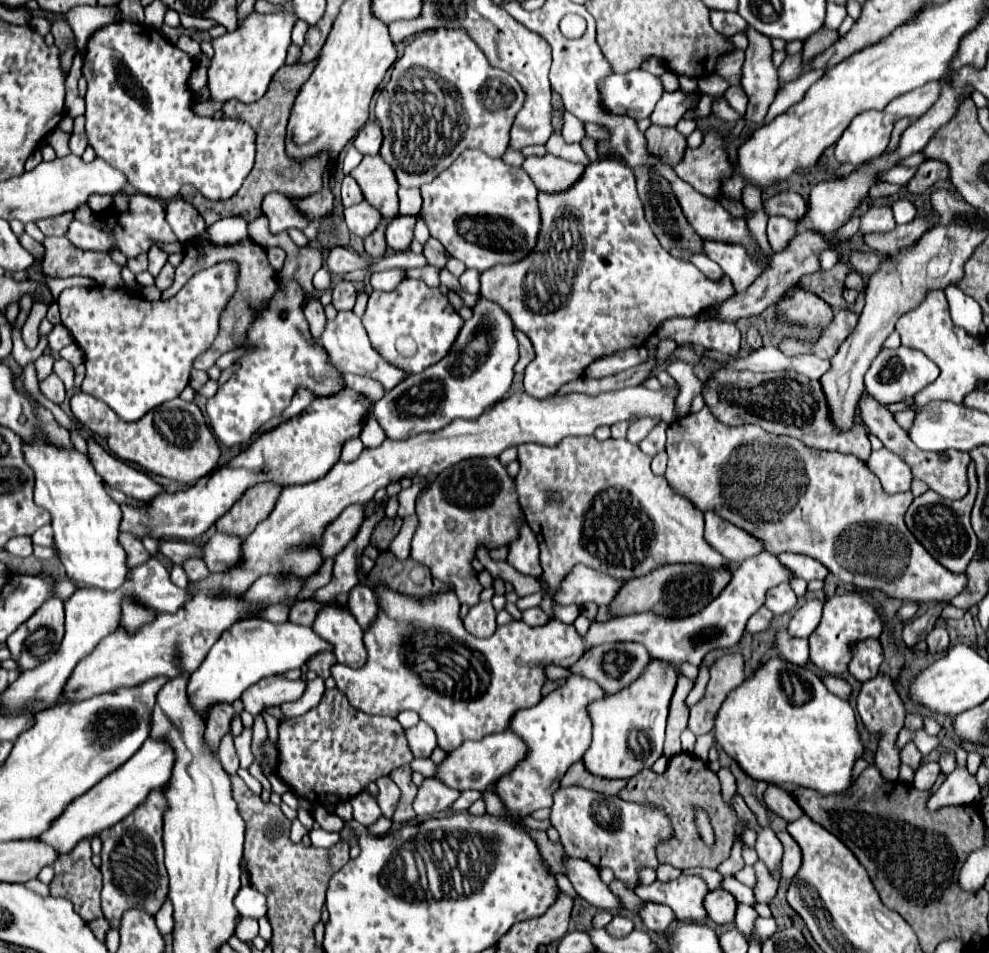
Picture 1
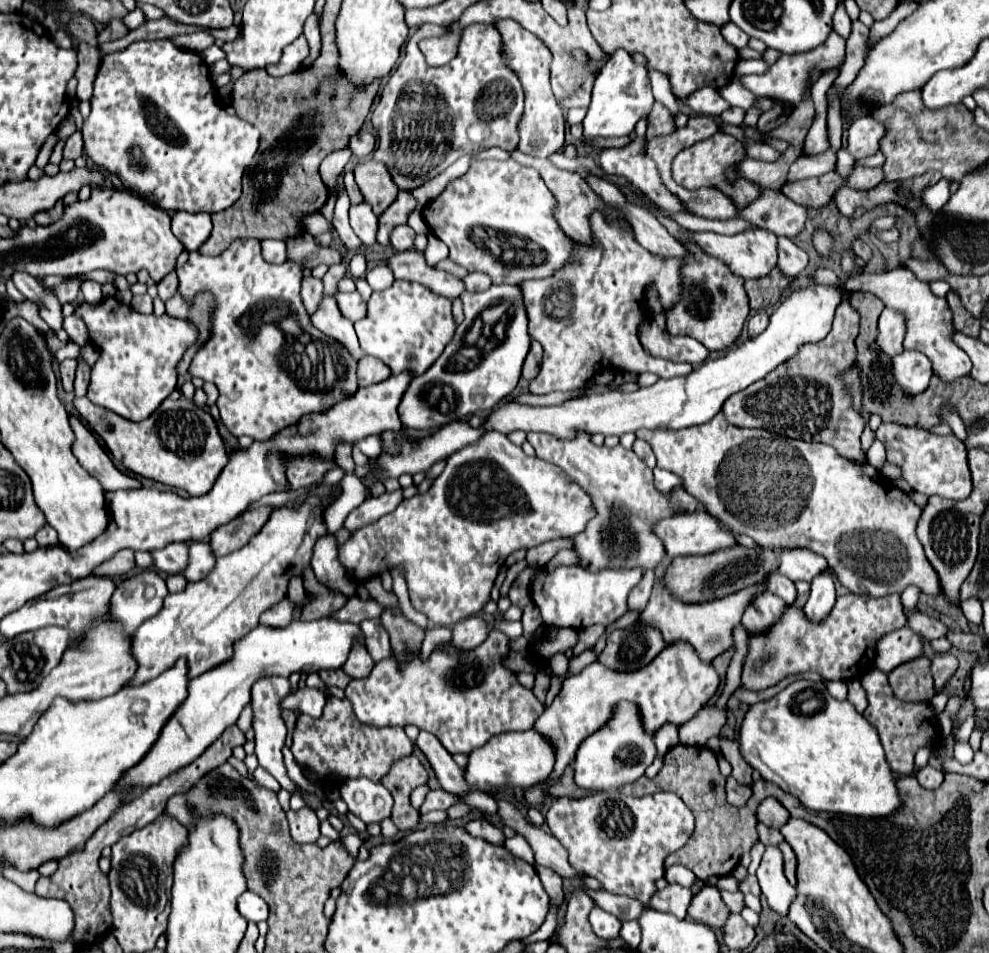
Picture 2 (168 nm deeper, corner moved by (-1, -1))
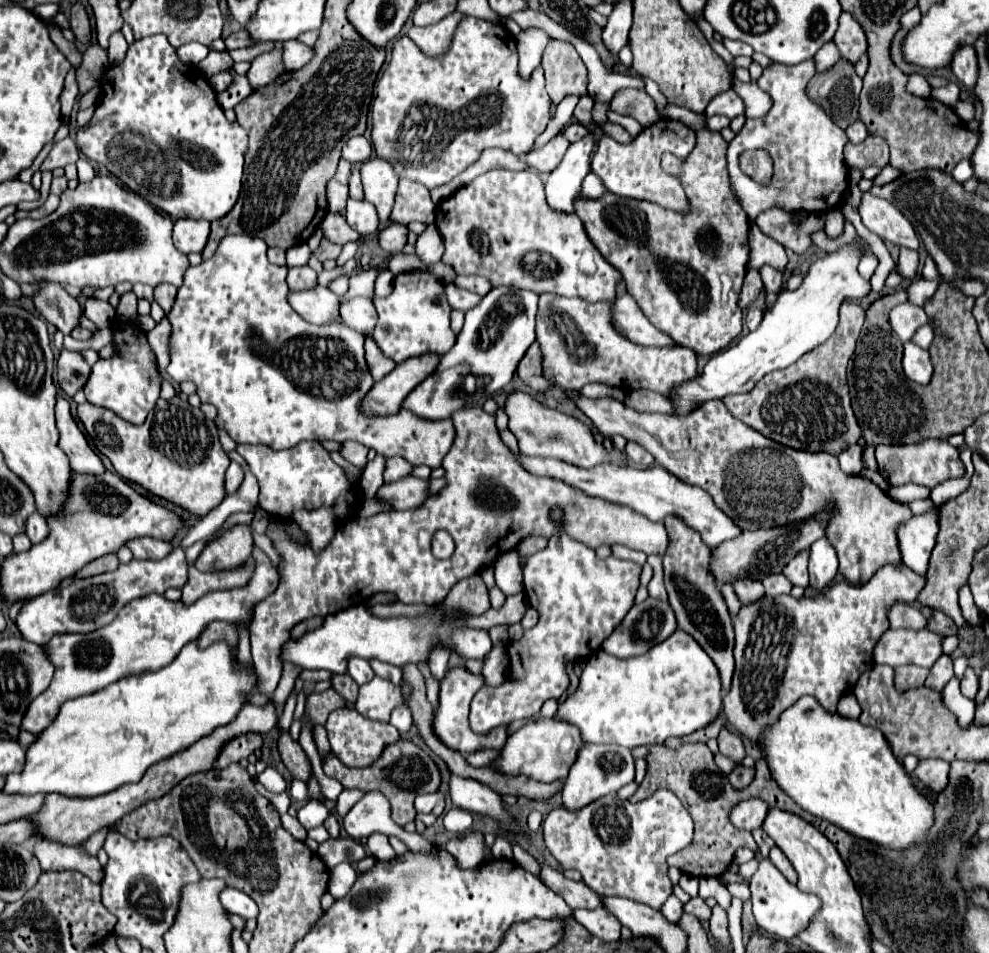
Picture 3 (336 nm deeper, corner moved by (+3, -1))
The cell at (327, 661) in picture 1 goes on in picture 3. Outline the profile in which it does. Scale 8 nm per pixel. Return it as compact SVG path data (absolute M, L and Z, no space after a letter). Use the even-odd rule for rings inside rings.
M341 674L341 676L333 676L333 688L335 688L335 692L341 696L341 698L345 698L351 706L355 704L355 700L357 700L357 690L359 690L359 686L351 680L351 676L349 674Z

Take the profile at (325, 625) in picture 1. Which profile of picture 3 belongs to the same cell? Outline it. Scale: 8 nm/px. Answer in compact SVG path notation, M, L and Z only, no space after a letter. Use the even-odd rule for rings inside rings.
M351 658L351 662L349 662L349 676L361 686L361 684L367 684L369 680L373 680L373 670L371 670L371 666L369 666L369 662L367 660L359 660L359 658Z

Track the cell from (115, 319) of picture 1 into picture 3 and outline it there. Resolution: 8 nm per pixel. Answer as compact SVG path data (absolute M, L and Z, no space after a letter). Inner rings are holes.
M127 322L113 324L113 344L117 352L113 354L113 358L99 360L93 366L93 372L85 386L85 396L95 406L103 406L133 424L143 424L147 412L159 398L161 374L155 366L155 356L151 354L151 346L147 346L145 332Z

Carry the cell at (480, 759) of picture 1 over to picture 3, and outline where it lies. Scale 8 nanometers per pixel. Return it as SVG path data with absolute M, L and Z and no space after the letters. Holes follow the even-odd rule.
M559 718L539 720L539 722L525 724L521 730L509 736L505 748L501 750L493 766L497 770L507 770L507 774L525 774L529 778L535 778L537 782L555 782L567 776L583 744L585 740L581 738L581 732L577 726Z

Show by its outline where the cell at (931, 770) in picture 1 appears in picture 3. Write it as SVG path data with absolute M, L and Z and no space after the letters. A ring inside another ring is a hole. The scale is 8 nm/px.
M921 760L915 768L915 776L931 790L945 790L949 782L949 762L945 760Z

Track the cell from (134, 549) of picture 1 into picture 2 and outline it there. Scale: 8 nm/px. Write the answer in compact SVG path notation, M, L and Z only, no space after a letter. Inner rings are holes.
M121 550L107 562L99 564L93 572L95 574L107 574L107 576L123 576L135 568L135 552L133 550Z

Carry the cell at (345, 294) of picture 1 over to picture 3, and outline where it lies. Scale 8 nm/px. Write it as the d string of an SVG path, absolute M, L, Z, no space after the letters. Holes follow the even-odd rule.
M353 298L341 306L341 320L355 332L369 336L377 324L377 312L371 298Z

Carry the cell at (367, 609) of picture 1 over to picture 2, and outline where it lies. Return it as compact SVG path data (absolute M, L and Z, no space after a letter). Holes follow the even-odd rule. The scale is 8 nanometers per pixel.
M379 618L363 620L359 626L361 626L363 638L365 638L365 646L367 646L367 650L373 656L375 662L379 658L385 658L387 654L391 654L389 634L387 634L387 630L383 630L383 624L381 624Z

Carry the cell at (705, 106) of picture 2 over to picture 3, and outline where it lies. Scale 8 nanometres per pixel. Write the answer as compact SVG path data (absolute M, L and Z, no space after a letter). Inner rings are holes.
M727 90L723 94L719 94L717 98L713 98L705 110L707 116L715 116L715 114L723 114L729 118L735 116L743 116L745 114L745 104L741 100L741 96L735 90Z

